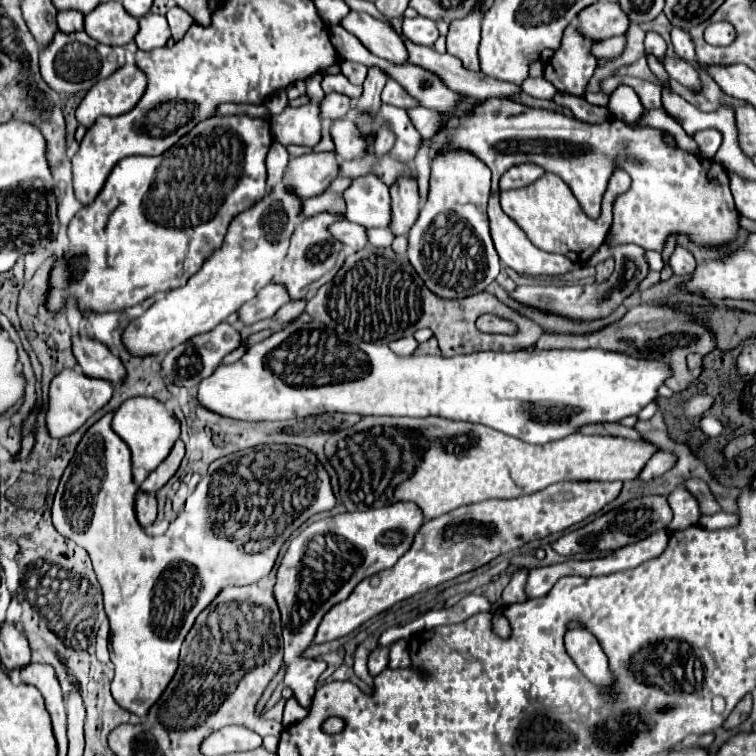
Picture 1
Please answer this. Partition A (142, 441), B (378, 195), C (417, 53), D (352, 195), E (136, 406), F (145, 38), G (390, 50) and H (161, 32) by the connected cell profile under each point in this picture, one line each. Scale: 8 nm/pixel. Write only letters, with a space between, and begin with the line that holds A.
A E
B D
C
F H
G

